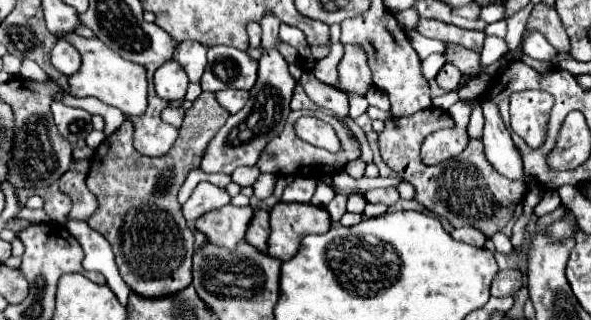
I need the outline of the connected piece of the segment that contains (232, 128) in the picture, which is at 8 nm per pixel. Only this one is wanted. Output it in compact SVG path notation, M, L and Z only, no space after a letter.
M264 48L262 58L258 62L258 82L250 90L248 104L244 106L244 110L226 120L226 124L206 148L206 154L200 164L200 168L206 172L232 174L238 166L256 166L264 146L270 142L272 136L278 136L282 132L282 126L286 124L290 112L290 98L296 84L296 80L288 72L288 62L274 48Z

